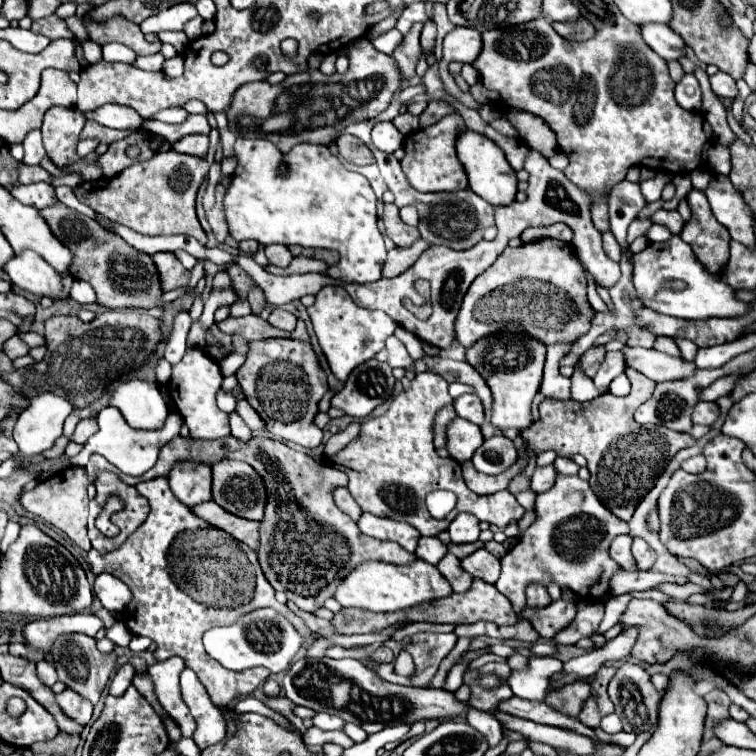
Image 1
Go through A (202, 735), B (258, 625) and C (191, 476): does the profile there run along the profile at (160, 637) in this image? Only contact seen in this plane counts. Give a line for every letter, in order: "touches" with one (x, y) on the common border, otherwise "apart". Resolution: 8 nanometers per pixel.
A: touches (204, 687)
B: touches (234, 622)
C: touches (174, 494)

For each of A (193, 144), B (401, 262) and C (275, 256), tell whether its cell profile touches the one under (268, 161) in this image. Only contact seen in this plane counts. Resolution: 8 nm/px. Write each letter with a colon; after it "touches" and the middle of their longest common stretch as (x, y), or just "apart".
A: apart
B: touches (383, 264)
C: touches (276, 244)

